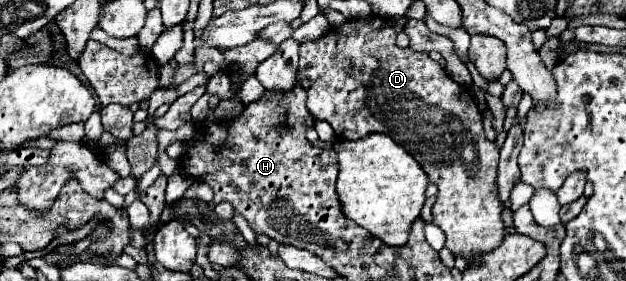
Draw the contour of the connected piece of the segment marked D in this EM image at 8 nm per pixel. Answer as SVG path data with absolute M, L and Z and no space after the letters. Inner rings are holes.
M367 16L331 28L317 42L303 42L297 80L307 90L307 110L317 120L329 122L335 136L341 140L359 140L377 132L391 136L399 144L413 142L401 146L423 166L429 180L439 186L437 202L433 206L433 222L445 232L445 248L451 250L453 256L463 256L477 264L483 254L495 250L505 238L501 220L503 202L497 194L499 148L483 134L483 116L479 114L471 90L459 86L439 62L429 58L429 54L411 48L403 50L395 44L395 38L397 34L387 20Z

